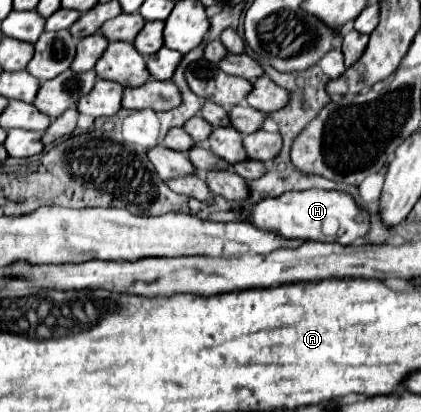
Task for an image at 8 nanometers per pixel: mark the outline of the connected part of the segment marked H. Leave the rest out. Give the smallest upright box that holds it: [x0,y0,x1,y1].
[238,191,370,245]

